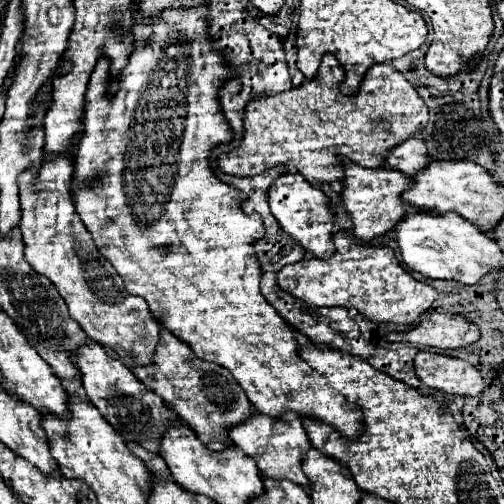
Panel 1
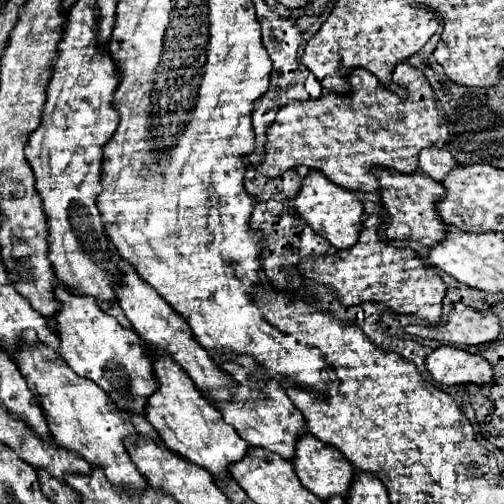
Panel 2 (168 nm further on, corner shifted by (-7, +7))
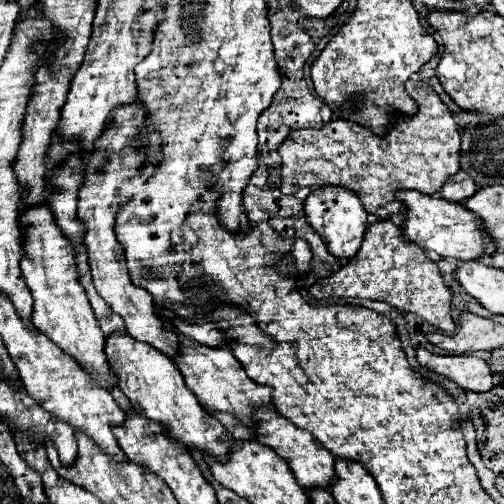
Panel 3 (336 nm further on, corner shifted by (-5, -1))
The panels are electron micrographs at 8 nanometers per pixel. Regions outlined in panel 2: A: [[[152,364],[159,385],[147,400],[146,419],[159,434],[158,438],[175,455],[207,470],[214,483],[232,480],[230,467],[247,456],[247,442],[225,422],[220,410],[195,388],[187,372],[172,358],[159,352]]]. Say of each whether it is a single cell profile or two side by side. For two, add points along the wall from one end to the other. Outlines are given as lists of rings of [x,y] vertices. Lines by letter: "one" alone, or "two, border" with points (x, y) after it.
A: one

